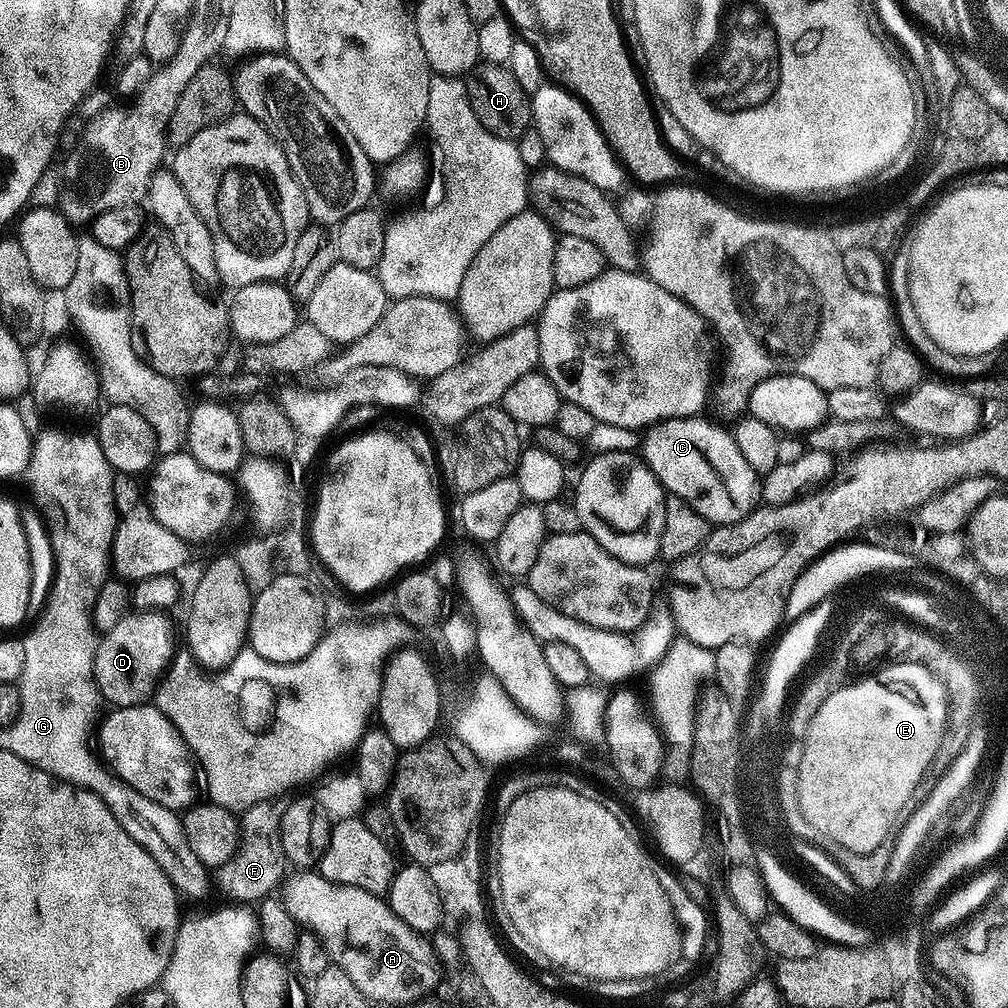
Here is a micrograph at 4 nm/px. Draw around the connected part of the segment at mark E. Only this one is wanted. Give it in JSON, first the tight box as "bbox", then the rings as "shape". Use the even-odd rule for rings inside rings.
{"bbox":[798,662,948,852],"shape":[[[892,662],[880,669],[882,670],[877,676],[868,676],[865,680],[857,679],[855,682],[849,682],[822,702],[821,708],[814,714],[811,723],[812,734],[804,740],[806,742],[804,772],[800,772],[798,781],[800,800],[804,800],[804,812],[808,812],[808,816],[812,816],[812,824],[815,824],[815,829],[819,829],[826,838],[834,838],[834,842],[842,842],[842,846],[846,846],[846,850],[855,852],[872,852],[879,844],[885,843],[889,839],[887,837],[888,827],[891,826],[892,819],[900,811],[905,811],[910,794],[914,790],[914,786],[918,786],[918,778],[922,778],[922,774],[930,766],[930,762],[938,750],[938,742],[942,742],[942,734],[948,724],[948,695],[940,679],[934,674],[930,674],[930,670],[926,670],[926,666],[911,662]]]}

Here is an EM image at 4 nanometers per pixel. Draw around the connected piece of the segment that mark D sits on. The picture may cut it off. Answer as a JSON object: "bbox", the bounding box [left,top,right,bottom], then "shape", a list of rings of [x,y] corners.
{"bbox":[94,610,178,708],"shape":[[[132,610],[122,617],[118,626],[114,626],[114,630],[103,633],[99,637],[94,658],[96,689],[107,703],[109,700],[112,708],[129,708],[153,699],[157,684],[160,683],[168,670],[168,665],[172,663],[178,652],[176,632],[172,629],[172,620],[168,616],[171,615],[164,610]]]}

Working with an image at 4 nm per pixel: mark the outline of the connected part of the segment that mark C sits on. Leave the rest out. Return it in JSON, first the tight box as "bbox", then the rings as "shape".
{"bbox":[642,415,757,525],"shape":[[[694,415],[651,425],[642,436],[642,459],[648,469],[660,479],[665,493],[686,498],[686,502],[690,502],[690,506],[694,506],[694,510],[698,510],[698,514],[702,514],[702,518],[706,518],[709,525],[736,524],[757,507],[757,474],[750,470],[746,458],[742,458],[738,451],[738,446],[734,446],[734,438],[727,427],[719,428],[708,420],[700,419],[699,415]]]}

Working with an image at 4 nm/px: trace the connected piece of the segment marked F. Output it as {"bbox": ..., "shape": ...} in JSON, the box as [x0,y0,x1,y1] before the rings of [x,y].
{"bbox":[214,798,286,902],"shape":[[[277,798],[263,804],[251,804],[239,817],[240,844],[232,857],[214,872],[215,887],[217,884],[221,894],[229,896],[229,901],[260,902],[271,897],[285,879],[286,861],[280,850],[280,823],[285,807],[285,801]]]}

